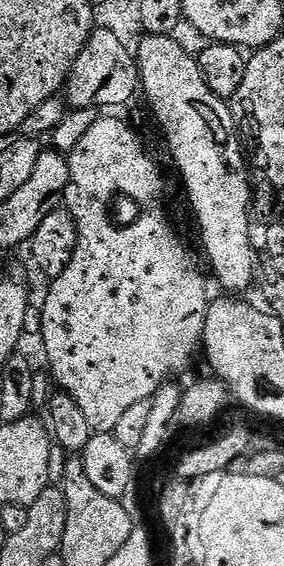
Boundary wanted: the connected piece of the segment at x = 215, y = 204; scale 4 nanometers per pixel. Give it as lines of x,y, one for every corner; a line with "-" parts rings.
150,34
148,36
143,37
144,39
142,40
141,43
138,44
138,46
135,46
135,55
136,55
136,61
137,61
137,68
138,68
138,72
140,74
140,89
143,91
144,94
144,90
145,90
145,98
147,101
149,101
149,106
151,109
153,109
153,118
155,121
158,122
159,125
161,125
161,130
163,133
165,133
165,142
167,145
169,145
169,154
171,157
173,157
173,162
175,165
177,165
177,170
179,173
181,173
181,182
183,185
185,185
185,190
187,193
189,193
189,206
191,209
193,209
193,214
195,217
197,217
197,226
199,229
201,229
201,242
203,245
205,245
205,254
204,257
207,259
208,262
208,258
209,257
209,262
211,265
213,265
213,270
215,273
217,273
217,278
219,281
221,281
221,286
223,289
222,291
225,292
241,292
241,291
237,291
237,290
245,290
248,288
249,285
252,284
253,282
253,274
254,274
254,278
255,275
258,273
259,270
259,262
258,259
255,257
253,259
253,242
251,239
249,239
249,205
252,204
253,202
253,186
251,183
249,183
249,170
247,167
245,167
245,154
243,151
241,151
241,142
239,139
237,139
237,130
235,127
233,127
233,114
231,111
229,111
229,106
230,103
228,101
226,101
226,99
222,98
220,95
218,95
216,93
216,91
214,90
214,87
209,86
208,84
208,80
206,78
206,71
203,70
201,71
201,66
199,63
196,62
195,59
192,58
191,55
188,54
187,51
184,50
183,47
180,46
179,43
176,42
176,37
167,35
167,34

